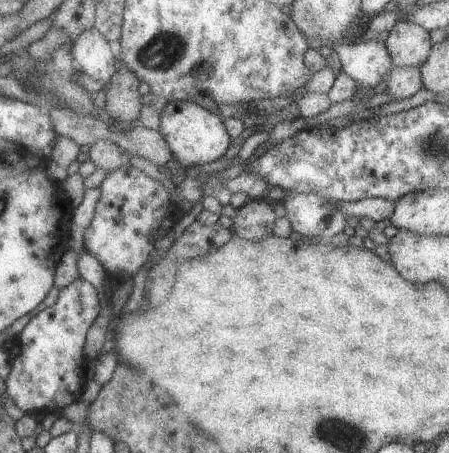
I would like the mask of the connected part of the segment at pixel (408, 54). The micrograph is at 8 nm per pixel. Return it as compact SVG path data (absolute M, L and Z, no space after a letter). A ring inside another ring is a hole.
M398 21L385 41L395 67L420 67L430 55L430 32L421 25Z

